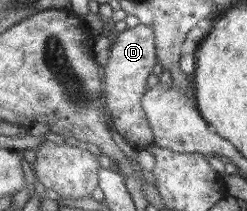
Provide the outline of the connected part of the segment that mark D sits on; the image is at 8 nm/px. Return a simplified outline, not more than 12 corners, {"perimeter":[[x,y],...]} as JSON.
{"perimeter":[[117,35],[102,69],[114,132],[137,151],[154,138],[141,105],[156,35]]}

